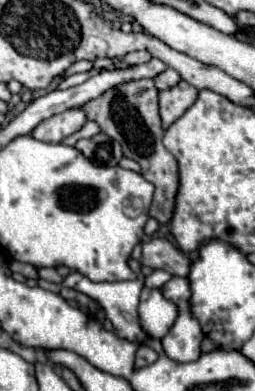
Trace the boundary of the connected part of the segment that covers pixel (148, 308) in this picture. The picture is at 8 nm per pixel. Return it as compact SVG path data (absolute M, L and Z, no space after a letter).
M144 287L140 295L140 323L150 337L162 339L174 325L178 317L178 307L166 299L160 289Z

